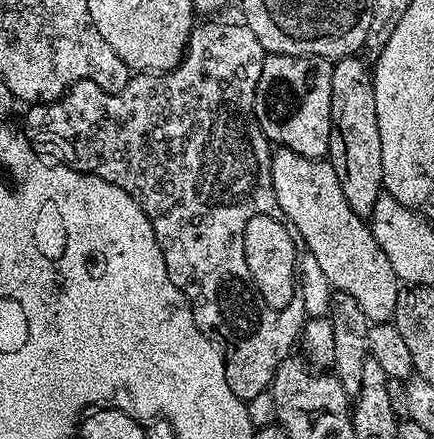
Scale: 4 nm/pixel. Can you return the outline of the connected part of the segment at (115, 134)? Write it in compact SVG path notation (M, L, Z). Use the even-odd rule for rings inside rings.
M211 18L208 19L211 20L208 24L199 22L192 27L187 51L183 53L183 61L177 67L172 68L170 72L132 75L125 90L120 92L106 92L101 90L101 86L97 86L97 82L82 80L74 84L68 92L63 93L58 100L50 100L47 104L30 105L26 109L28 111L27 117L24 118L23 124L21 123L21 128L36 153L42 154L44 152L45 155L52 156L50 158L52 161L66 164L68 168L78 172L89 172L92 176L105 178L109 182L121 186L121 190L125 190L125 194L129 194L133 198L133 202L137 202L137 206L141 206L141 210L145 210L145 214L153 226L155 240L163 251L165 266L169 270L169 278L173 282L173 286L181 289L186 296L201 334L205 334L205 338L209 338L217 344L219 351L223 353L225 378L229 382L229 390L233 390L233 394L237 394L237 398L246 402L249 398L257 398L257 394L270 389L271 379L275 377L277 366L281 366L281 362L286 356L292 355L294 348L291 347L294 344L296 347L297 341L300 339L307 311L305 310L305 302L301 302L301 298L297 294L287 306L267 304L263 290L255 288L255 274L251 270L249 256L241 248L243 244L247 244L247 228L255 218L269 218L271 222L275 222L277 218L285 218L285 222L289 222L289 218L281 210L271 185L272 145L264 138L263 131L259 129L259 123L255 117L255 87L261 78L261 70L263 69L265 59L263 47L261 42L257 42L257 34L253 34L253 30L249 30L246 23L226 24L223 20L215 19L219 18Z

